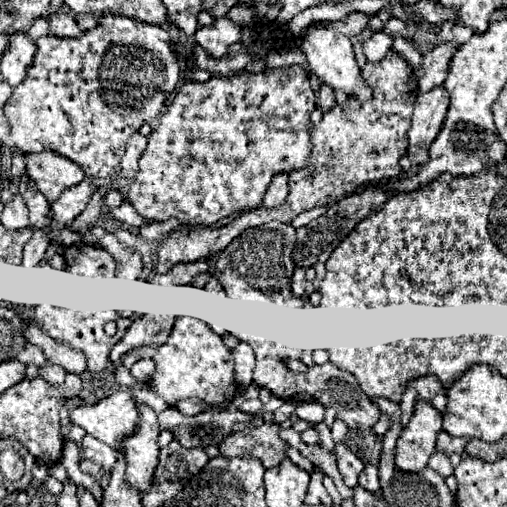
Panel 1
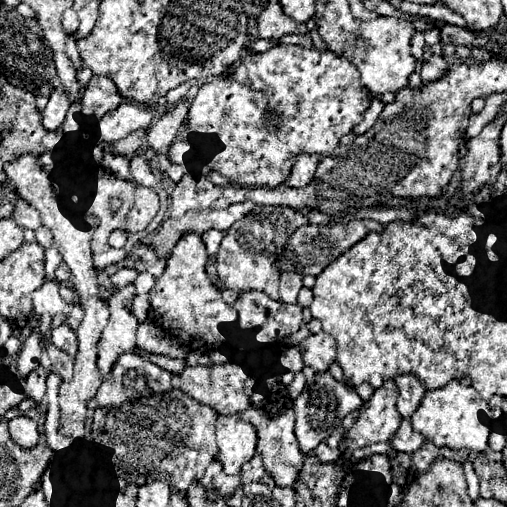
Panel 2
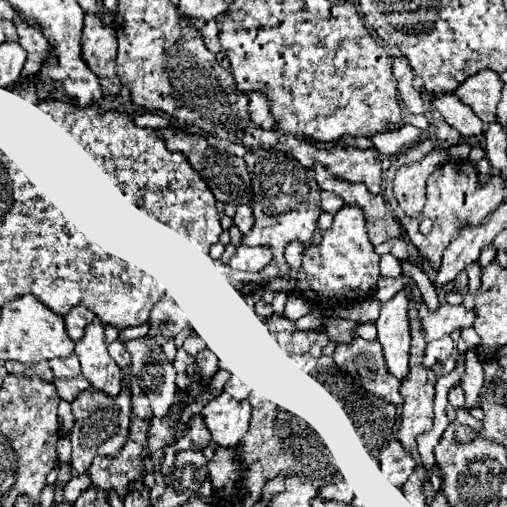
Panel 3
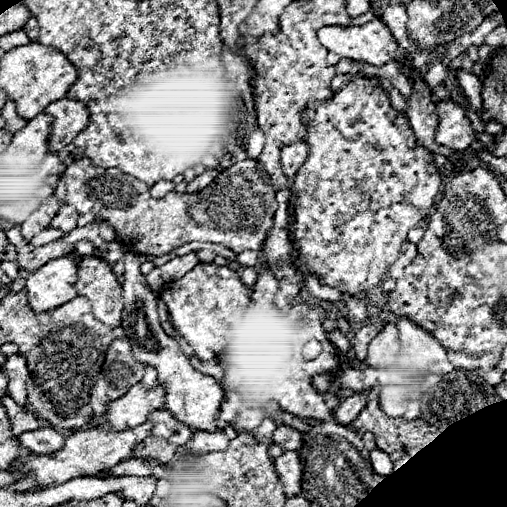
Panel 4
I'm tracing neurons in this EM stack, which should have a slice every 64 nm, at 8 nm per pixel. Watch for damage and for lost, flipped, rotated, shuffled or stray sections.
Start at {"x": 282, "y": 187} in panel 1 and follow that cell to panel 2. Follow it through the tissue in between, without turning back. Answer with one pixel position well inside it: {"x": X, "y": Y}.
{"x": 305, "y": 165}

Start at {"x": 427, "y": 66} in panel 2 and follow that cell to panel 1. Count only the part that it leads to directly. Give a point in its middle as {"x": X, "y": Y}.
{"x": 375, "y": 49}

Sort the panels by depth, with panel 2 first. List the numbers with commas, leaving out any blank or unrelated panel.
2, 3, 1, 4

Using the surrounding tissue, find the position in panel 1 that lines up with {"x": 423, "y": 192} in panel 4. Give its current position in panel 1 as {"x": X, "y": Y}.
{"x": 183, "y": 100}

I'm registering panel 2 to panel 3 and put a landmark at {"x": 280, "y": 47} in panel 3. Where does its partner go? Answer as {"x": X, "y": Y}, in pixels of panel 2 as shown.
{"x": 307, "y": 109}

